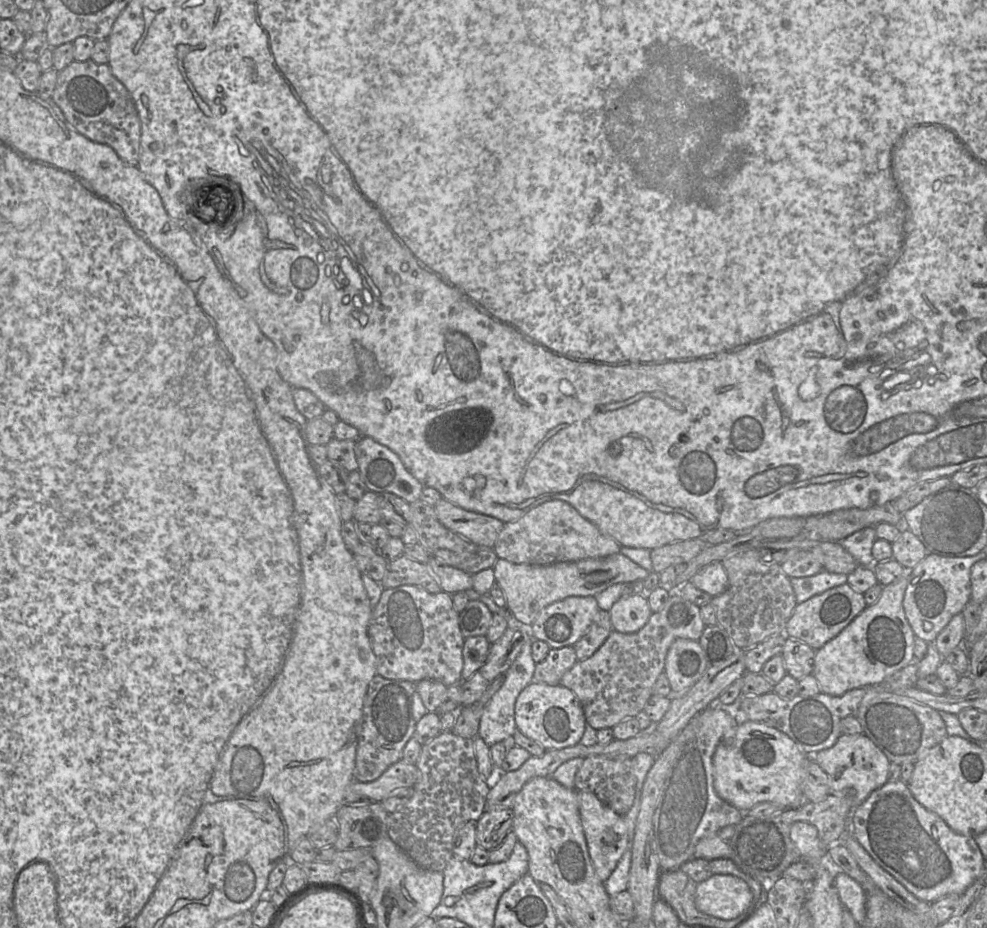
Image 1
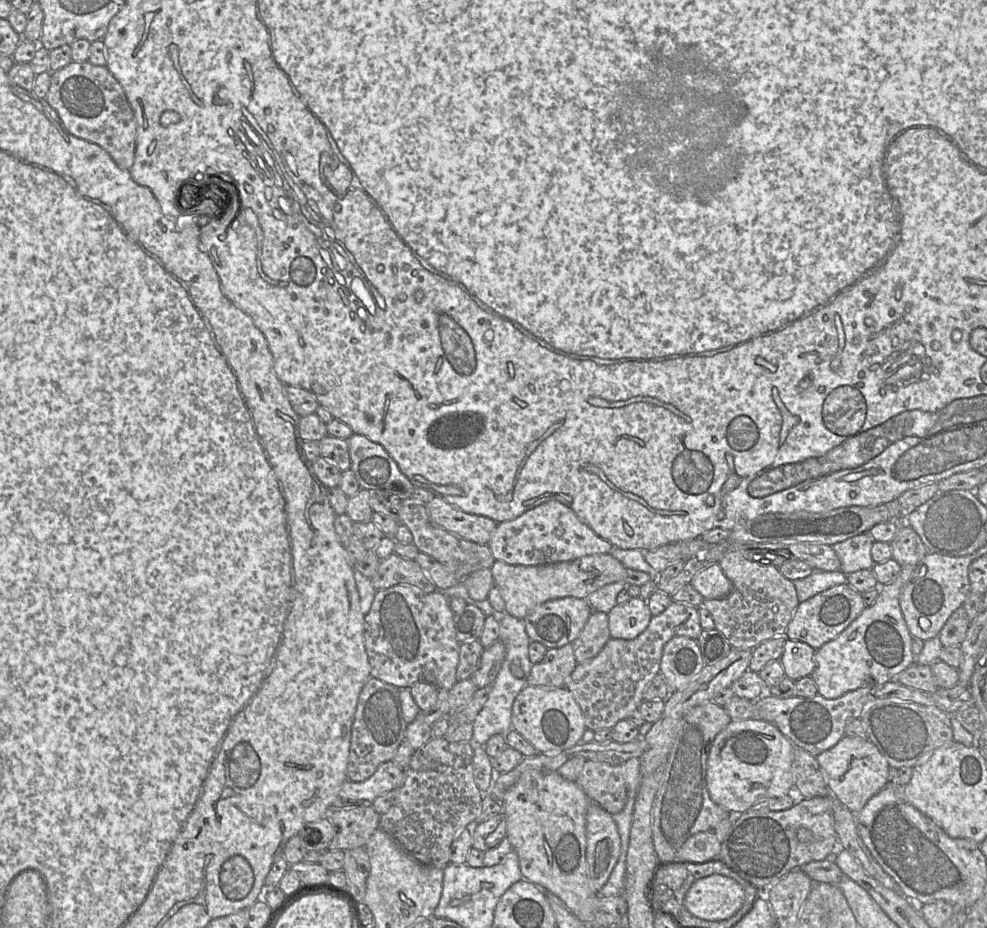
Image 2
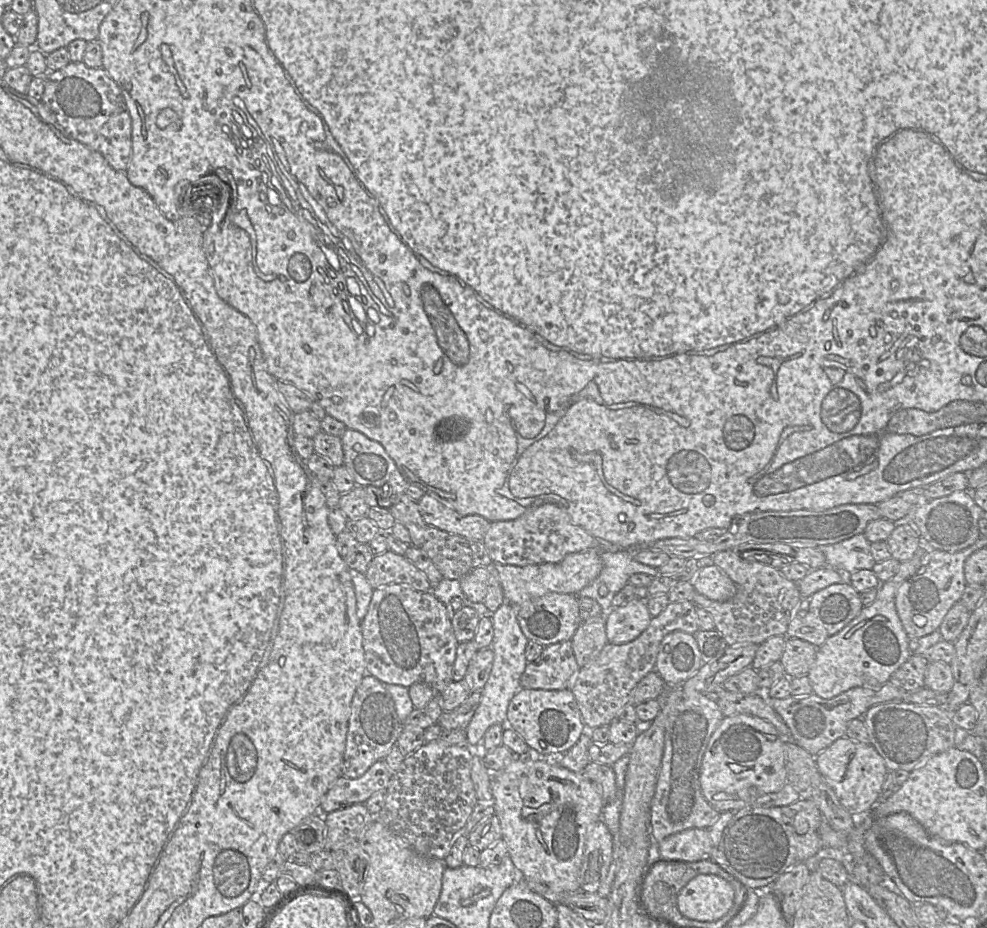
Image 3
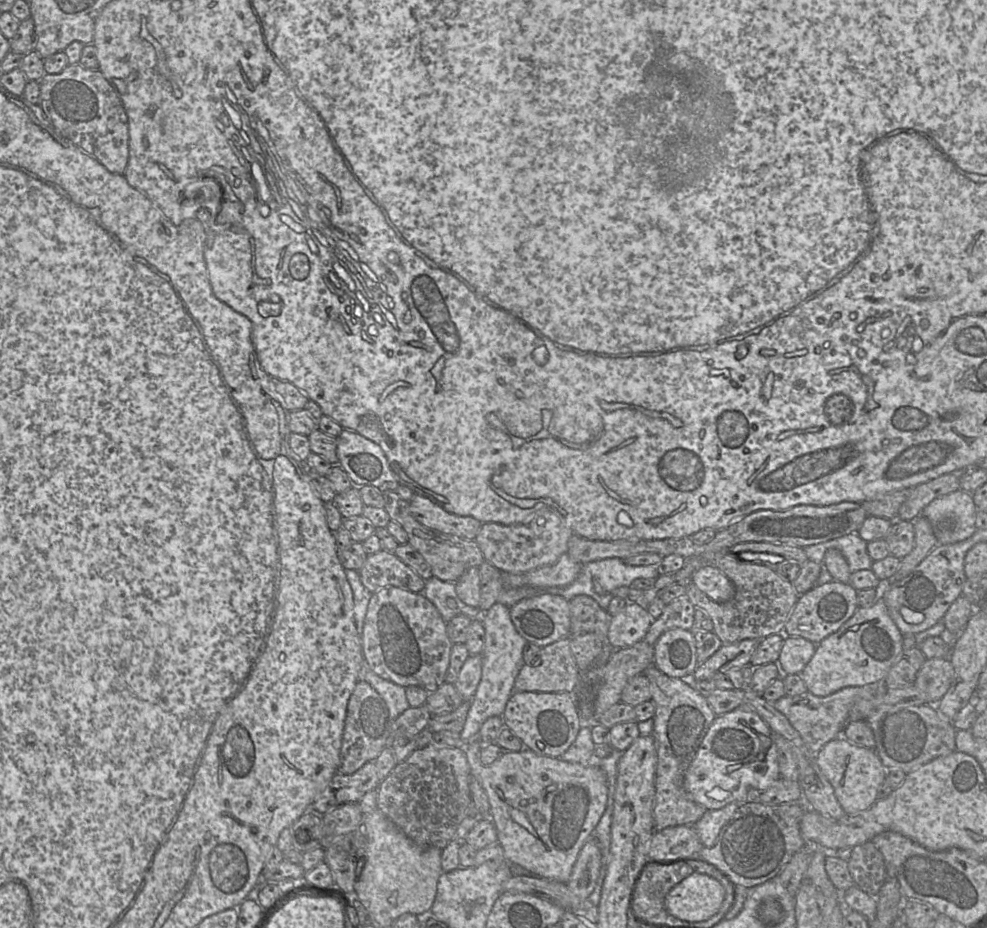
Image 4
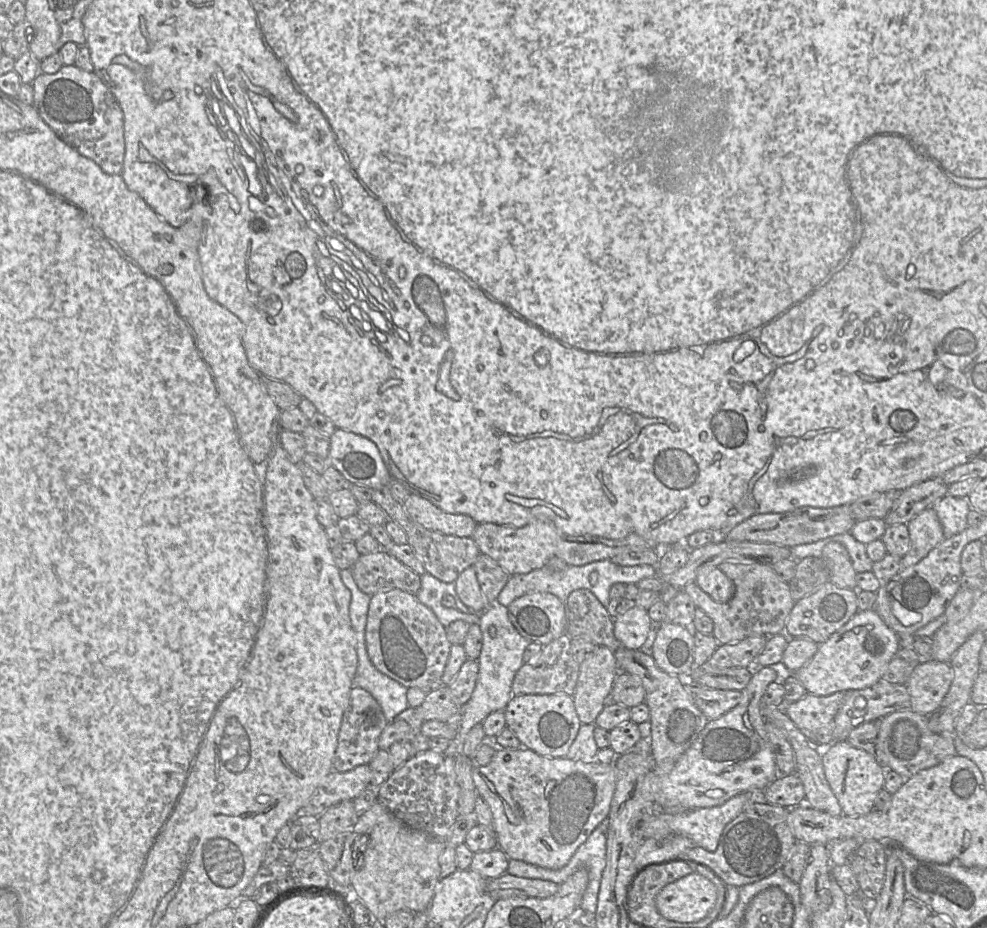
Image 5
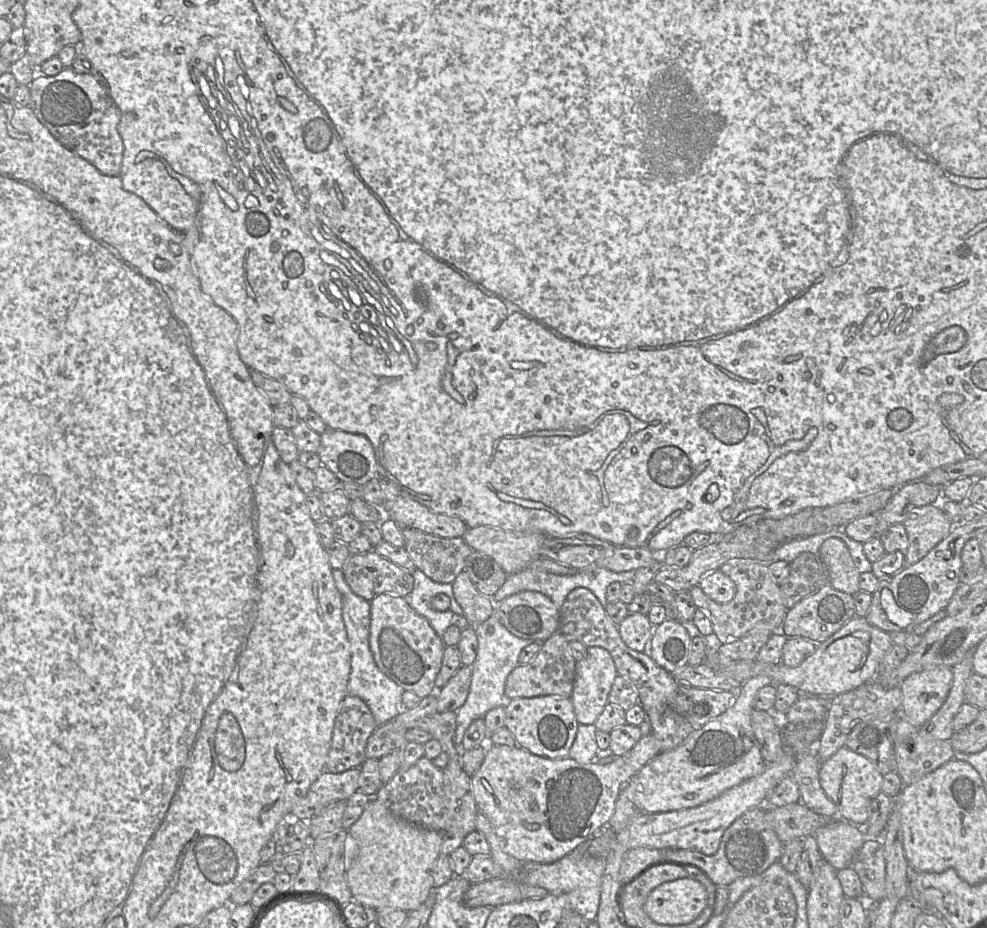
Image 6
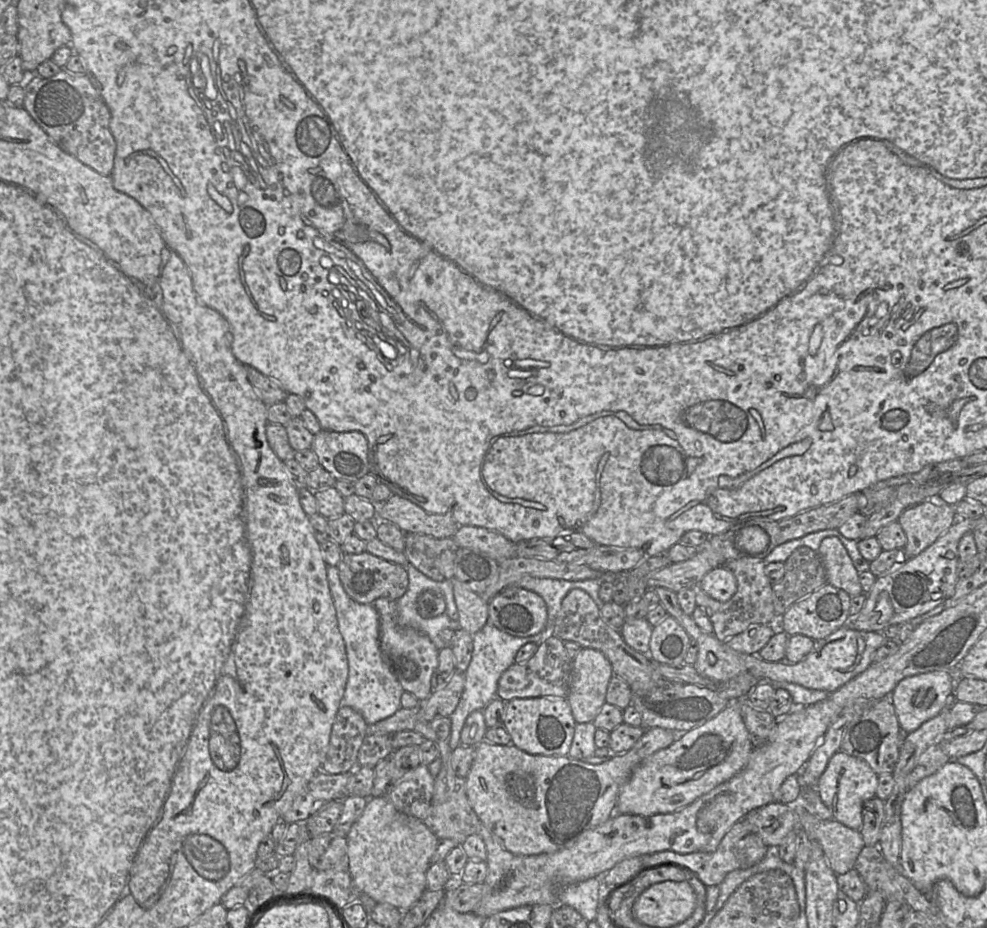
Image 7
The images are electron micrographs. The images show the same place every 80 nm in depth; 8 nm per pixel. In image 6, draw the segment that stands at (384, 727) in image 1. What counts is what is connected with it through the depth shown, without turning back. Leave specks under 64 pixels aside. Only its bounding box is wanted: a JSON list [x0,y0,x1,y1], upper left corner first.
[325,695,377,773]

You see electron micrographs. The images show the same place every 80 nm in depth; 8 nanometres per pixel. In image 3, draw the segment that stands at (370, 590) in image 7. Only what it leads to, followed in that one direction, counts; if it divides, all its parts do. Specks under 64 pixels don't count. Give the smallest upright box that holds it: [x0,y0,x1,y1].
[364,550,433,591]

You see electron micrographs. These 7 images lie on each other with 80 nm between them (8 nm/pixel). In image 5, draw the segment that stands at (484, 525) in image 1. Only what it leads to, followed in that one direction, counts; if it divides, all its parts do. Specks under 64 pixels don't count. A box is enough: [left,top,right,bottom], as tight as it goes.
[402,494,478,537]

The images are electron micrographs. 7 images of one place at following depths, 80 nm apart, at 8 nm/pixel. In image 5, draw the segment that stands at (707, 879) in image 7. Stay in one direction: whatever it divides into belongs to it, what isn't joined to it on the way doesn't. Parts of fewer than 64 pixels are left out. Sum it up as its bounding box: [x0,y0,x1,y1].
[676,793,797,888]

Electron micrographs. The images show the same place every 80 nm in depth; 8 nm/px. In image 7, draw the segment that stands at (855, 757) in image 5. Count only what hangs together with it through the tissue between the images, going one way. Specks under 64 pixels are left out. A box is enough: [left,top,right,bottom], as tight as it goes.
[817,750,879,831]

